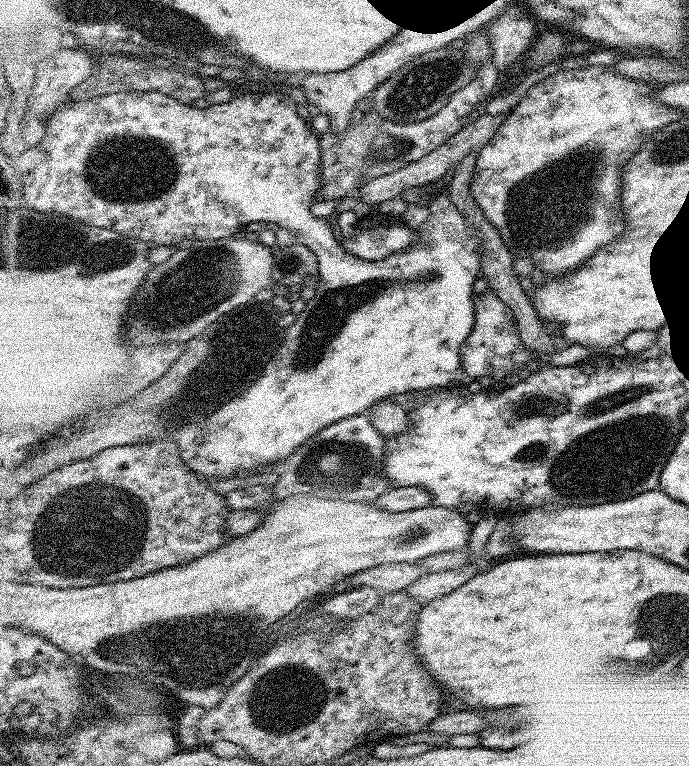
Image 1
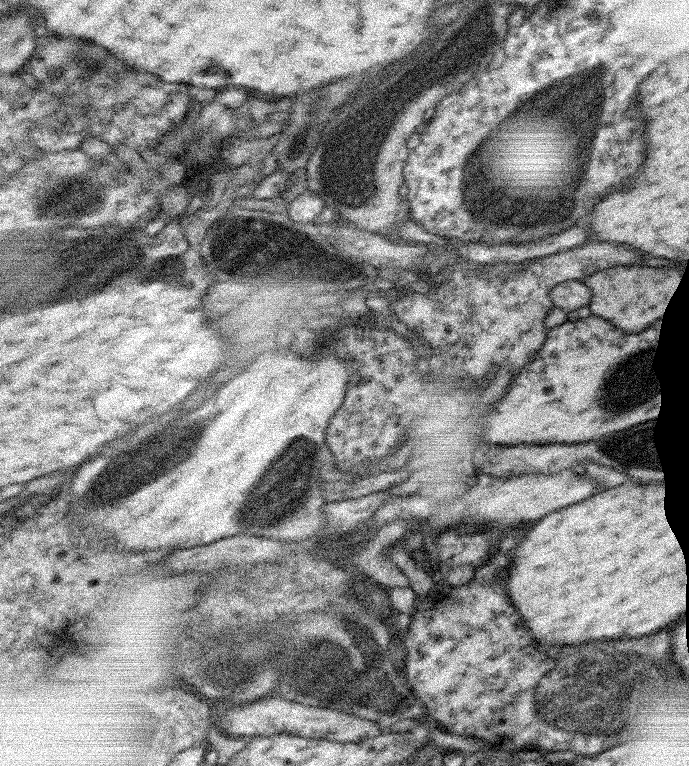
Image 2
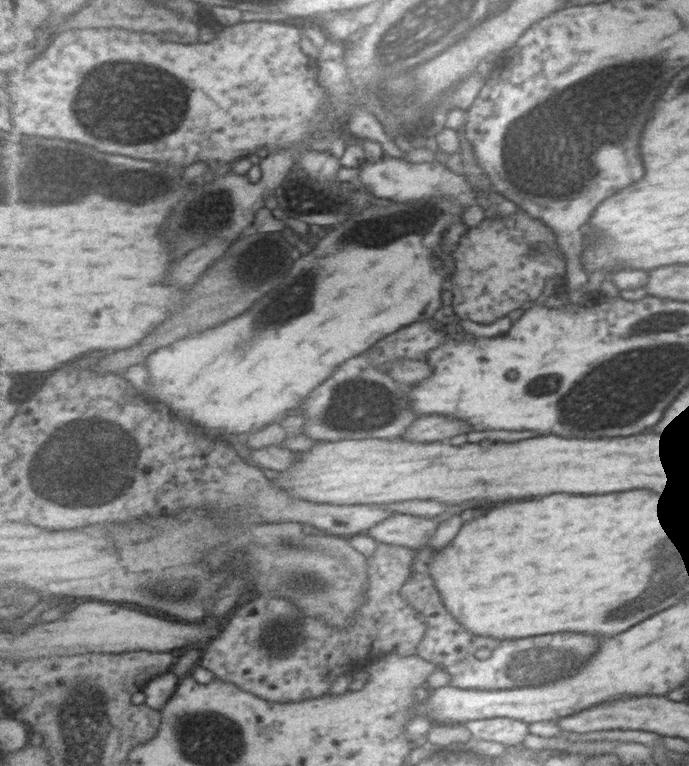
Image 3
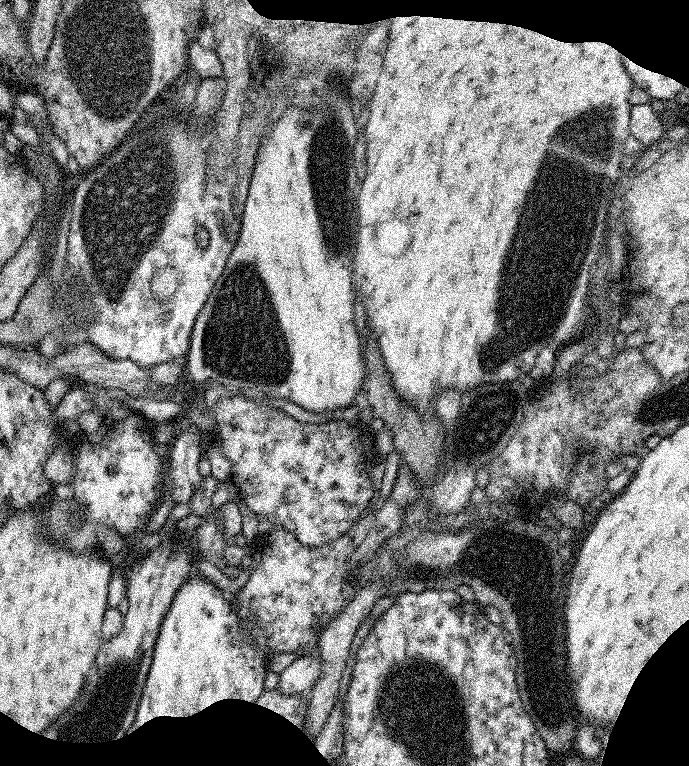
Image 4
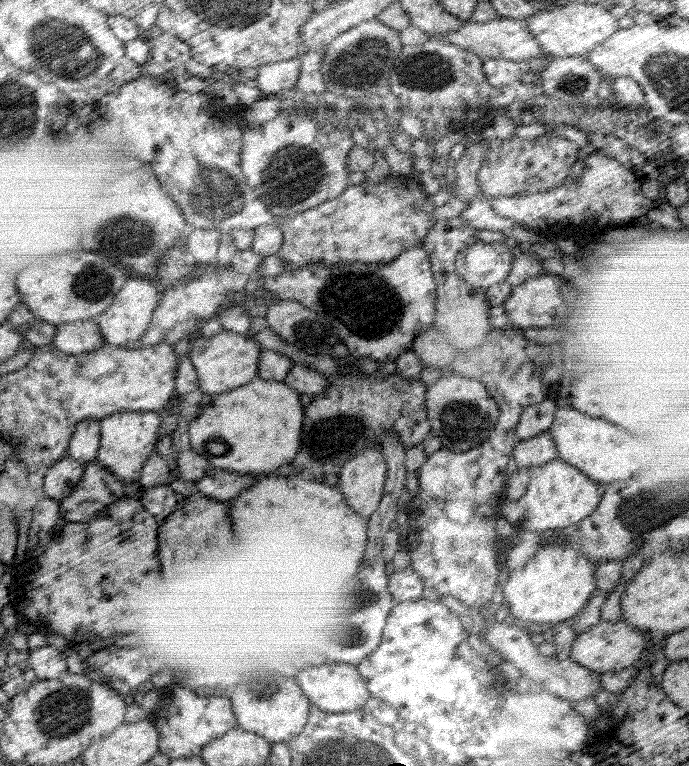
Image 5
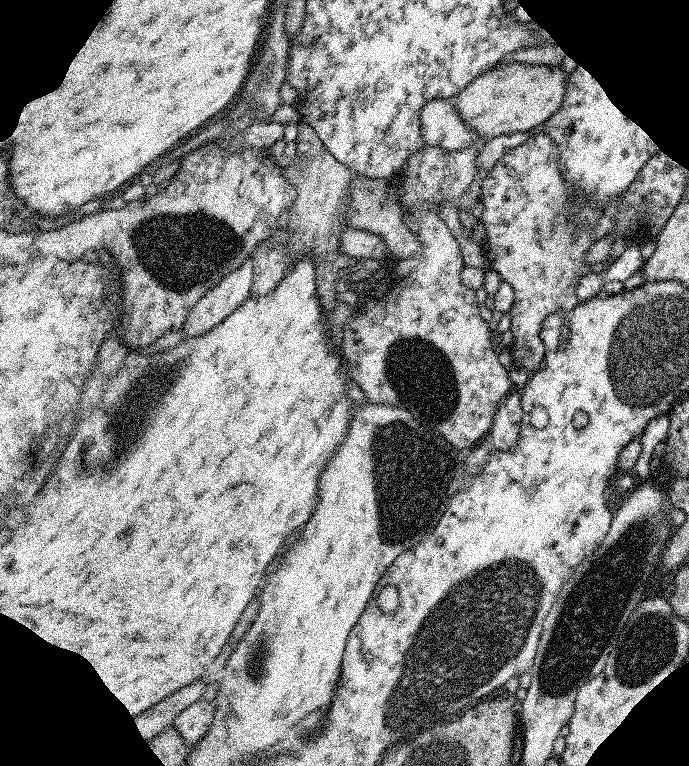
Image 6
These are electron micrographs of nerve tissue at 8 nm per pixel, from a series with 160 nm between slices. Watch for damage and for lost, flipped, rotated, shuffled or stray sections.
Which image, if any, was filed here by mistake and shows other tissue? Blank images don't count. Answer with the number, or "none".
5

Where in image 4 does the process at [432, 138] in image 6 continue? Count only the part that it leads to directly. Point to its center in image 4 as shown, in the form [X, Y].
[300, 676]

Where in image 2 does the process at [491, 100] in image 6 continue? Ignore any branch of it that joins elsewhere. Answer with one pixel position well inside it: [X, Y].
[635, 297]

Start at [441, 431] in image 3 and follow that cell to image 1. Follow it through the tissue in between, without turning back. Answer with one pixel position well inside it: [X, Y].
[406, 499]

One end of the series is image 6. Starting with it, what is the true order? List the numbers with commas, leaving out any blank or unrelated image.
6, 4, 2, 3, 1

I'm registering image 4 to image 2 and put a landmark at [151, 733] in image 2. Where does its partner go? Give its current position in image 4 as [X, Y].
[94, 113]

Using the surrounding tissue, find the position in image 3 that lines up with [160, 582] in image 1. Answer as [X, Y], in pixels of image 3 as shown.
[157, 515]

